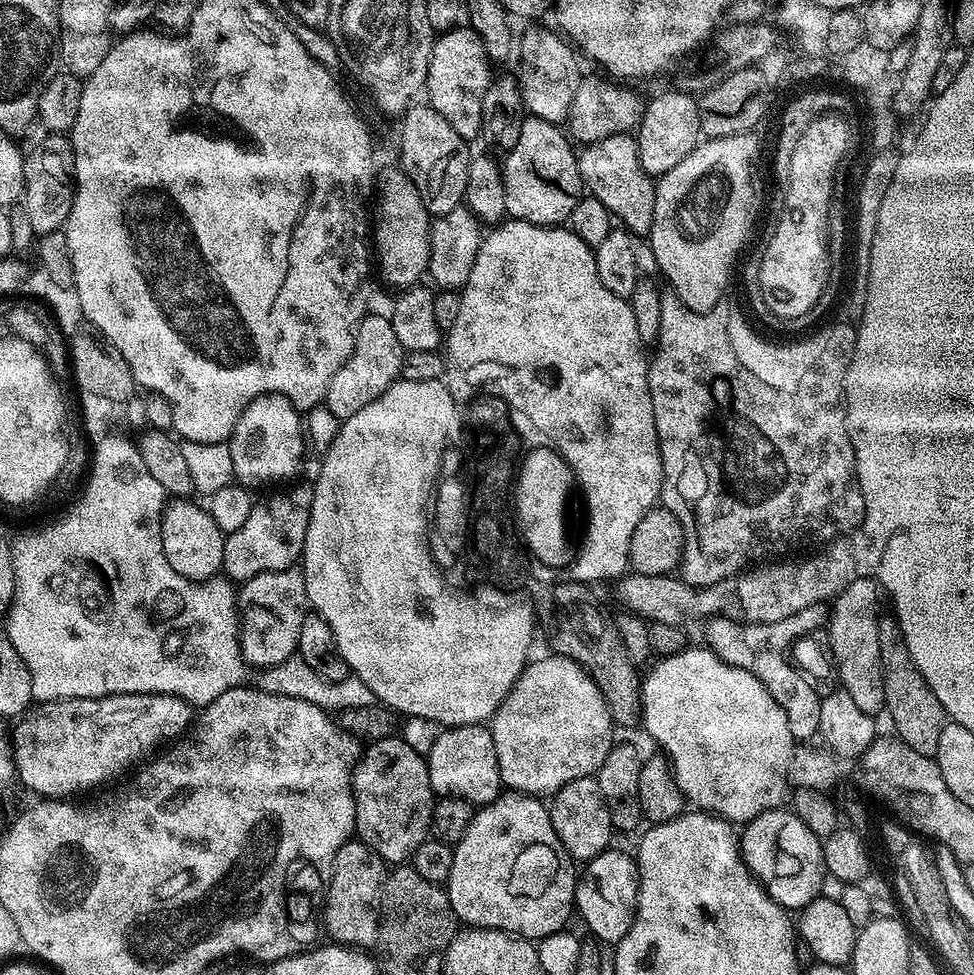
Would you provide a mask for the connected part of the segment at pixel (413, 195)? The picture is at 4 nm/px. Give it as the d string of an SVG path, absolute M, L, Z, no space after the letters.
M393 166L379 173L378 196L380 192L380 209L374 212L374 256L380 259L380 272L396 287L396 290L407 290L417 283L416 280L428 271L428 259L430 258L430 234L432 225L426 206L404 169Z

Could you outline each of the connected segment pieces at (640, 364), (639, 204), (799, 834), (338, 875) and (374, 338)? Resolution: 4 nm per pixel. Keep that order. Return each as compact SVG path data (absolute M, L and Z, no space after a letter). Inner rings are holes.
M511 218L495 225L480 243L478 258L474 258L474 270L470 270L470 278L460 292L458 318L454 318L454 326L447 329L446 348L447 344L443 383L447 384L448 392L453 395L455 401L471 401L481 390L494 396L504 392L502 399L508 396L506 400L512 400L512 404L520 404L520 408L524 408L524 412L528 412L528 416L532 416L532 420L536 420L536 424L540 424L540 428L544 428L544 432L548 432L548 436L552 436L552 440L560 444L560 456L572 471L578 488L580 486L584 491L584 504L588 507L588 533L584 536L584 545L578 548L570 565L573 578L581 580L584 584L596 584L599 580L615 581L623 577L629 571L628 551L630 538L634 538L634 526L638 526L638 522L642 522L644 515L660 500L660 487L664 475L658 430L654 426L652 391L648 385L650 360L646 355L645 345L640 342L638 326L634 326L634 310L631 303L623 296L610 294L610 290L602 286L602 278L598 278L594 249L586 246L586 242L578 238L578 234L564 226L531 224L525 220Z
M613 131L610 138L602 138L587 145L583 151L584 153L579 153L578 159L580 177L584 179L585 189L596 196L598 202L602 202L602 206L606 206L606 210L610 210L613 217L631 232L633 237L647 237L654 222L656 184L638 158L635 135Z
M787 807L771 808L768 812L758 814L758 818L749 820L743 825L739 841L740 854L752 875L785 910L805 908L820 895L826 875L821 837L815 836L810 826L806 826L806 822L802 822L802 818L798 818Z
M353 838L344 844L332 862L332 877L324 896L322 924L335 943L357 950L372 950L380 933L380 903L384 893L386 865L374 850Z
M365 314L356 328L356 341L350 358L330 378L330 386L324 395L323 407L334 414L334 418L346 421L354 418L362 406L370 406L374 398L378 398L391 384L400 379L400 367L404 357L404 347L398 342L398 334L394 334L394 326L387 315L372 316Z

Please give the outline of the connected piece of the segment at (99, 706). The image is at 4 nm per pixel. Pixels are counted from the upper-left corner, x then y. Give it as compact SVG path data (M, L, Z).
M139 692L138 694L124 694L122 696L100 696L97 700L53 700L44 702L39 705L40 708L29 711L27 715L19 721L20 724L14 728L12 736L12 758L16 761L16 776L26 787L32 792L37 792L40 798L63 798L69 791L74 788L81 788L86 784L92 784L92 781L100 780L101 777L108 776L108 773L114 772L120 768L121 764L126 764L128 760L132 760L133 756L139 756L144 749L159 749L161 746L167 745L169 742L175 741L177 738L187 733L190 725L194 720L193 705L186 703L182 698L177 696L167 696L161 692Z

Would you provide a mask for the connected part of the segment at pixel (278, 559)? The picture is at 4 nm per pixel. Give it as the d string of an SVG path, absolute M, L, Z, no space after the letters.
M295 484L281 487L284 488L281 492L272 492L265 500L257 499L246 522L238 530L225 535L222 572L229 581L243 582L258 574L281 572L293 567L303 557L306 530L312 513L313 485Z

